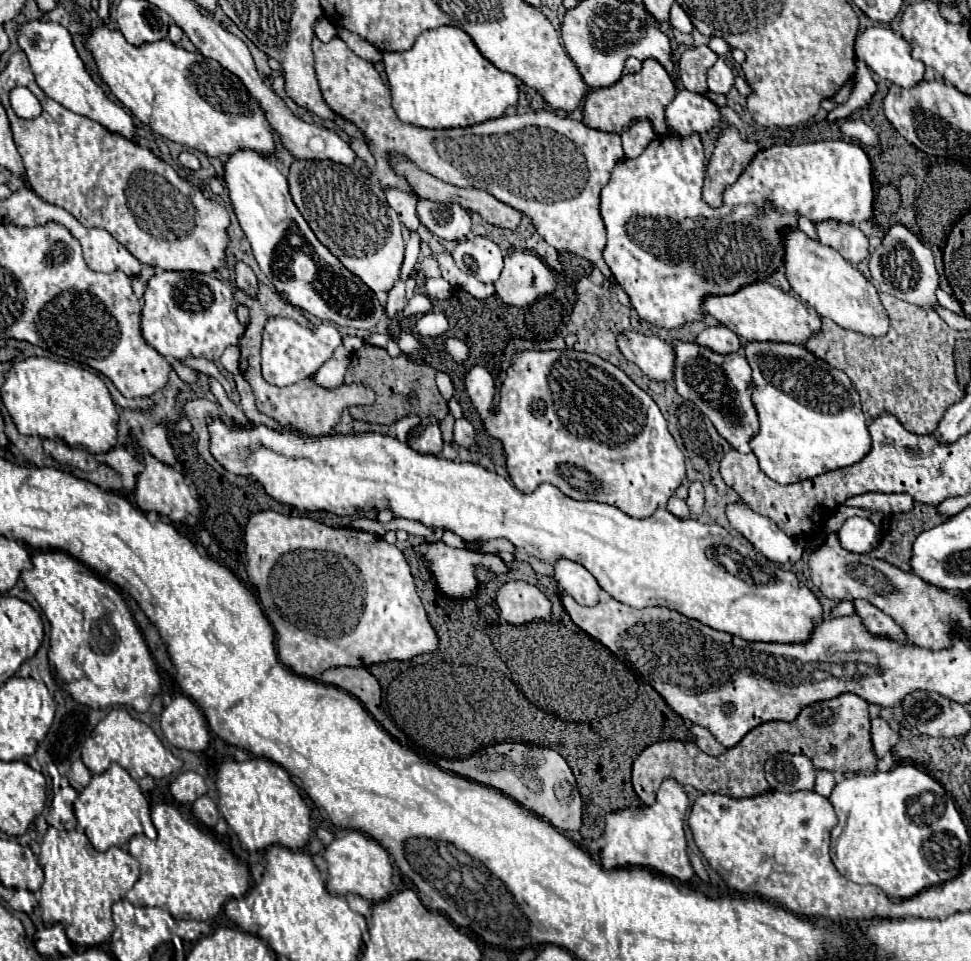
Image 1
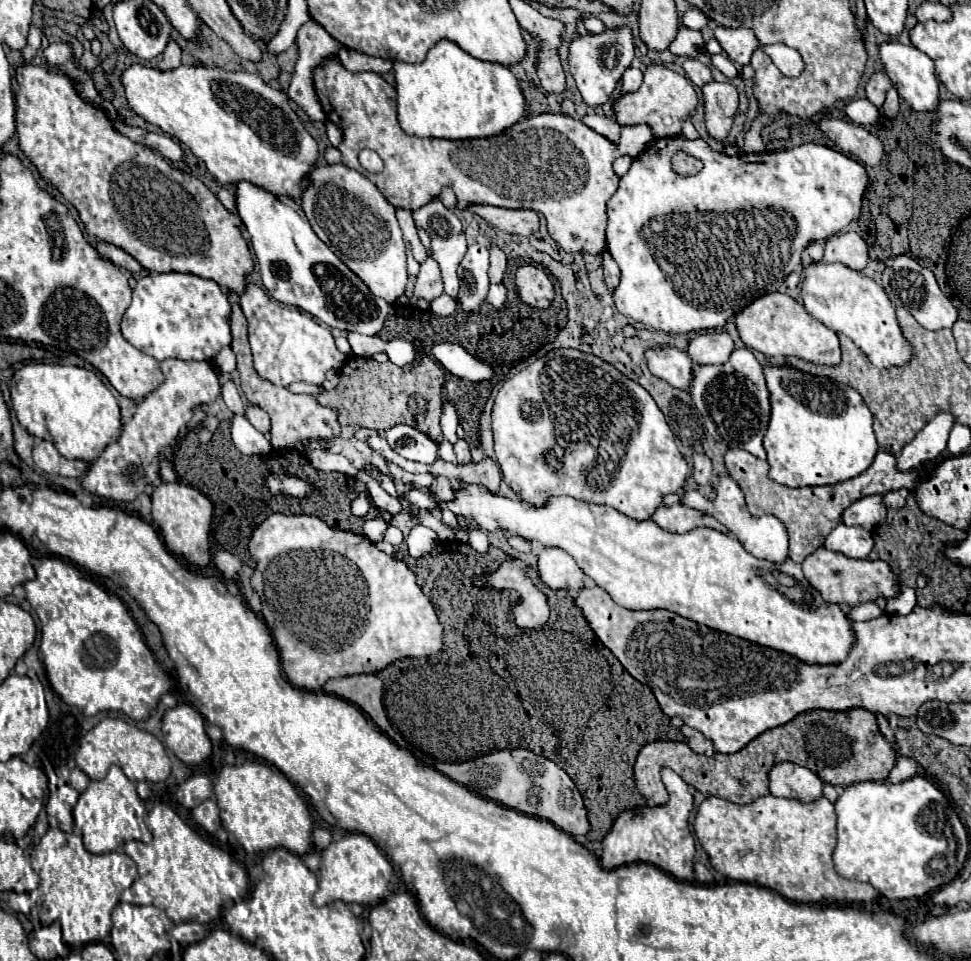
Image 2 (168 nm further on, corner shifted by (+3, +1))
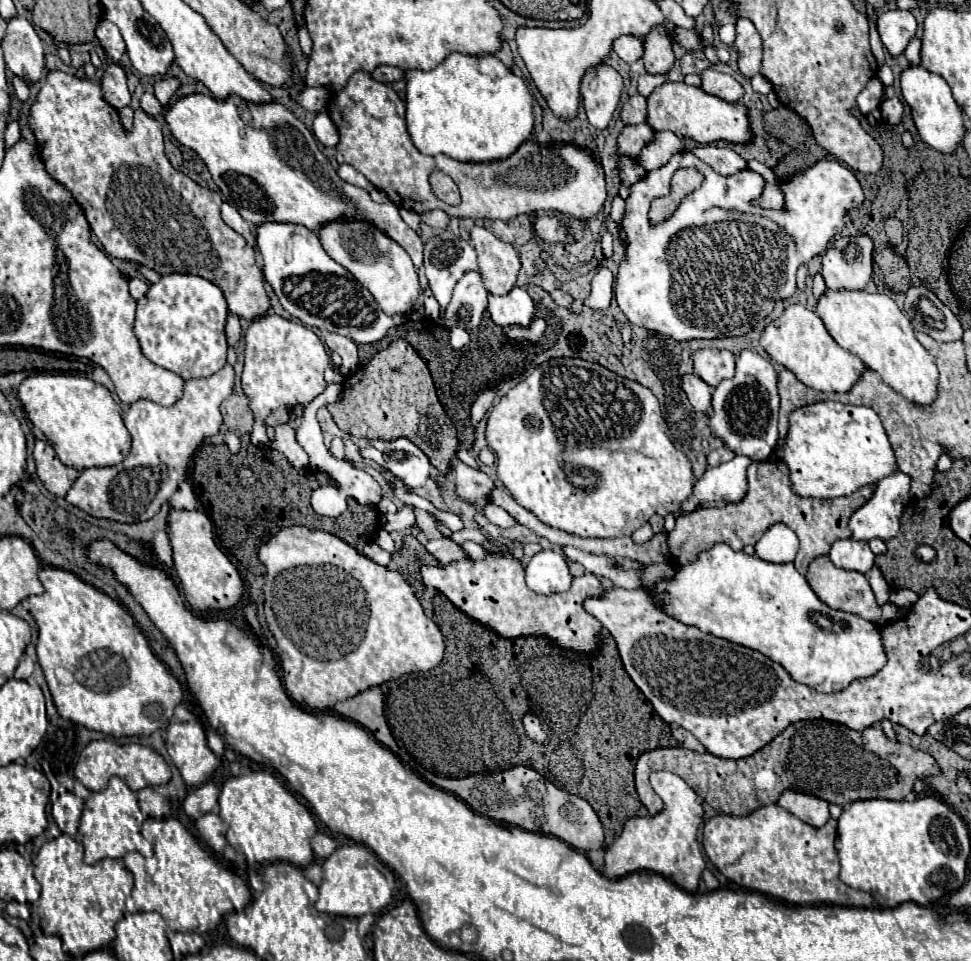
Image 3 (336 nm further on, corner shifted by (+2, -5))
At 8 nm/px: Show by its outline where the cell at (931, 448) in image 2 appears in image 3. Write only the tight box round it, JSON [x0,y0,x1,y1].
[850,471,910,541]

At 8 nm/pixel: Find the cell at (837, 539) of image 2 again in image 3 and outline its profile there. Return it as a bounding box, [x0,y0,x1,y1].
[830,539,874,573]

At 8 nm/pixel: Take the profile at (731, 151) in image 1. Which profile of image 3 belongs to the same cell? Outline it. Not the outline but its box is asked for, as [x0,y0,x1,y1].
[700,67,744,103]

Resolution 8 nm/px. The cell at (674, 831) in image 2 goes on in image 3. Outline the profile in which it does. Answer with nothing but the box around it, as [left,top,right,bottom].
[606,771,704,893]

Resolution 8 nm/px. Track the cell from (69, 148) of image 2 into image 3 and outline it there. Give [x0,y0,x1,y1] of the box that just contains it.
[30,71,270,321]

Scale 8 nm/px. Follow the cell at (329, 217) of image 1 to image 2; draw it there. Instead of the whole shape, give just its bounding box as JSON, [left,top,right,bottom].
[301,163,407,303]

